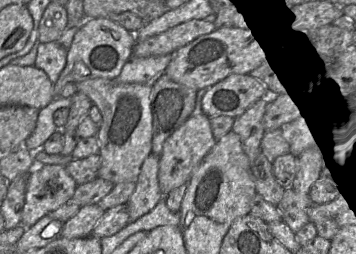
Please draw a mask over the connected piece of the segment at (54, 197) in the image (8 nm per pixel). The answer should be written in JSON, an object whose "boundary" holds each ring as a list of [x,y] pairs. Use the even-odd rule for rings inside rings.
{"boundary":[[[36,166],[28,177],[21,223],[26,228],[33,226],[40,218],[70,200],[76,187],[76,181],[65,166]]]}

